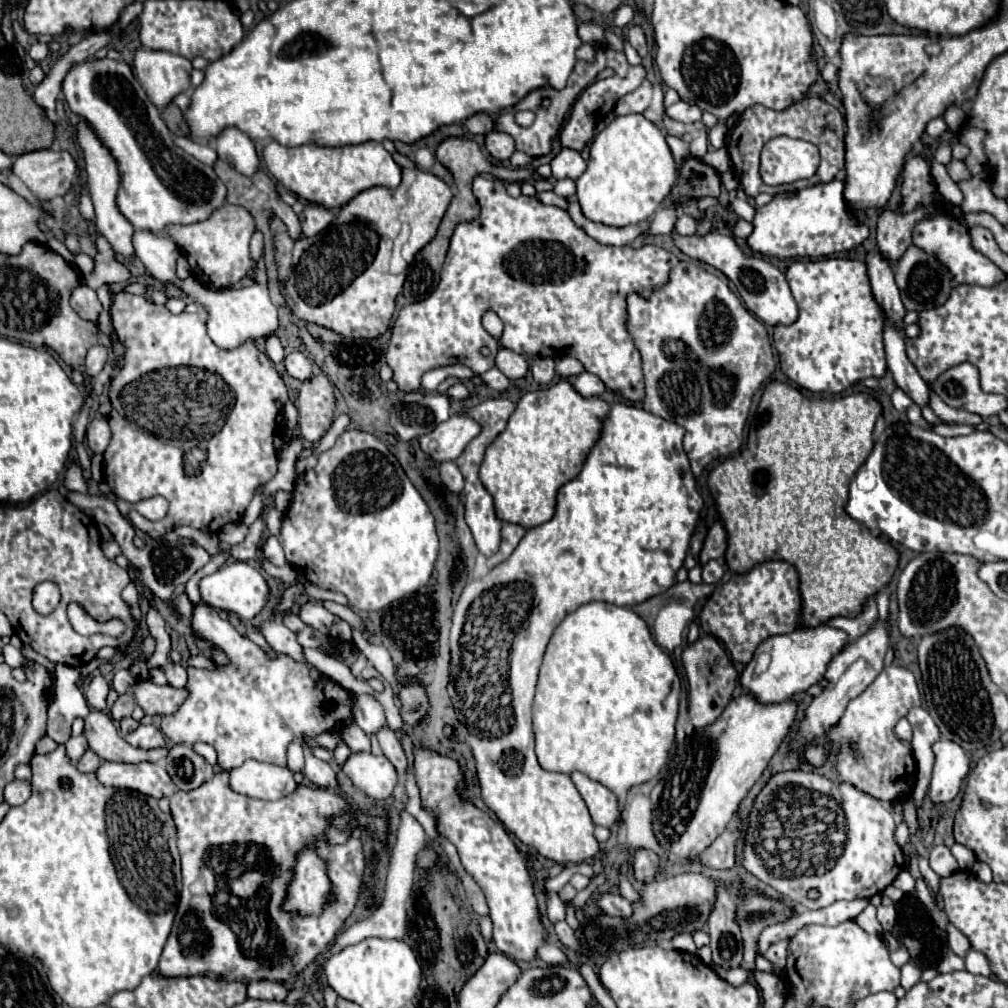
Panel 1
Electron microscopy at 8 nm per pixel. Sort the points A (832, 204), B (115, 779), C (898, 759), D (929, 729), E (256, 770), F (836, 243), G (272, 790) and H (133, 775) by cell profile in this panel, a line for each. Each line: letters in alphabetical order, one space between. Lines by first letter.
A F
B H
C
D
E G

